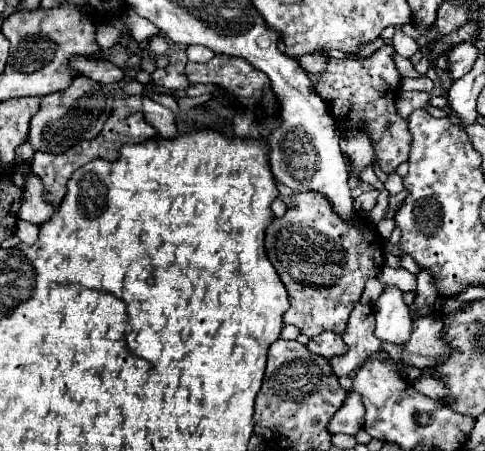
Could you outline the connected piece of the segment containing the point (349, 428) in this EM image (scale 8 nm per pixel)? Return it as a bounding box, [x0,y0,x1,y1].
[330,390,364,434]

